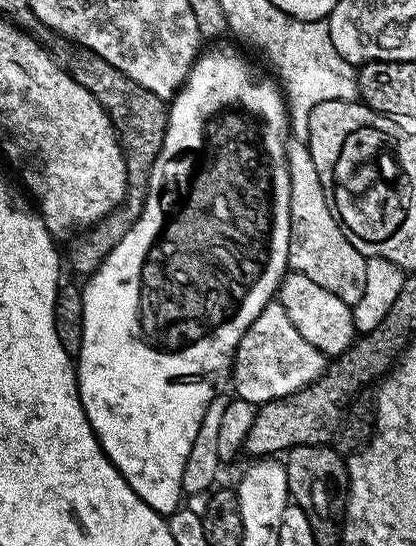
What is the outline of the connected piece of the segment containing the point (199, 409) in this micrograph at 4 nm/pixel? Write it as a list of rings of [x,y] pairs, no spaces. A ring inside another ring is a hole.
[[[203,51],[199,55],[182,87],[169,101],[166,133],[162,135],[162,145],[150,167],[150,177],[146,179],[146,201],[142,204],[141,214],[133,217],[131,224],[134,225],[119,235],[117,246],[106,255],[105,262],[85,281],[82,288],[84,334],[80,350],[76,353],[76,375],[86,417],[102,451],[114,463],[128,486],[132,486],[137,496],[164,518],[178,511],[183,503],[184,462],[188,462],[192,442],[196,442],[196,433],[200,430],[200,422],[204,422],[208,406],[231,379],[234,351],[238,349],[240,338],[248,326],[256,322],[260,310],[264,310],[264,306],[275,299],[278,285],[288,271],[290,187],[286,141],[292,129],[290,114],[286,111],[286,97],[282,95],[281,87],[273,79],[270,80],[262,80],[261,74],[244,57],[234,52]]]

